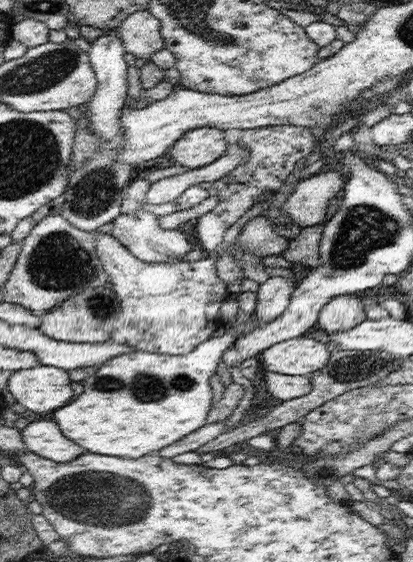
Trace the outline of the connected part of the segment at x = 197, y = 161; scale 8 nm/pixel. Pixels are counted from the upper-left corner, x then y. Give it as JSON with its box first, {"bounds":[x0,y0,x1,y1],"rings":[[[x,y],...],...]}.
{"bounds":[169,125,227,168],"rings":[[[206,125],[186,132],[169,149],[172,161],[186,168],[202,168],[218,160],[227,149],[225,131]]]}

